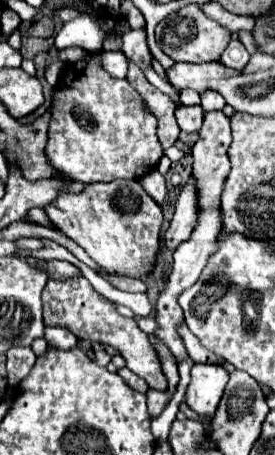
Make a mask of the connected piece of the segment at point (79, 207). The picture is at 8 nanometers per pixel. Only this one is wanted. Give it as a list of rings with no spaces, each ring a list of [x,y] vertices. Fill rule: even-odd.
[[[137,179],[87,183],[81,193],[63,191],[53,203],[43,207],[43,211],[61,233],[81,245],[105,271],[115,271],[133,279],[151,273],[151,265],[157,255],[163,211],[155,199],[145,193]]]

